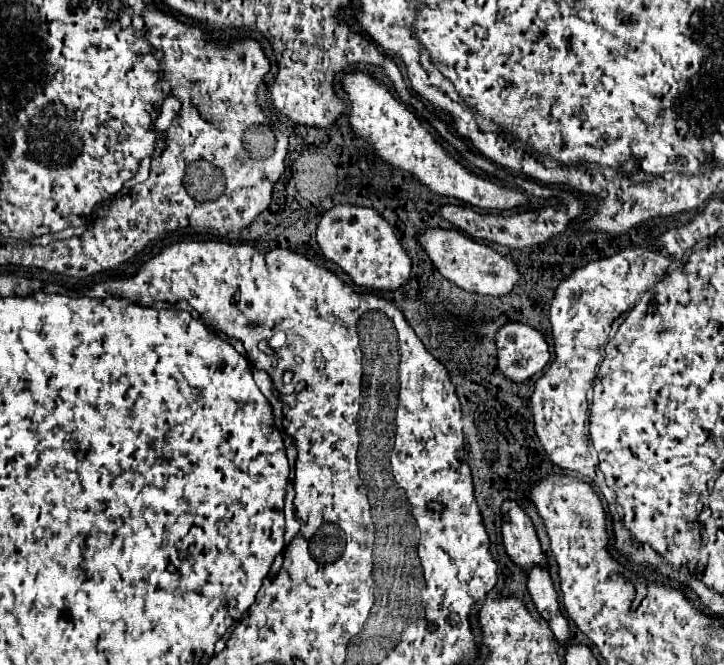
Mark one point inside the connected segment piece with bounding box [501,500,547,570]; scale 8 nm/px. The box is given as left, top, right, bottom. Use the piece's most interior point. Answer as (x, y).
(519, 537)

